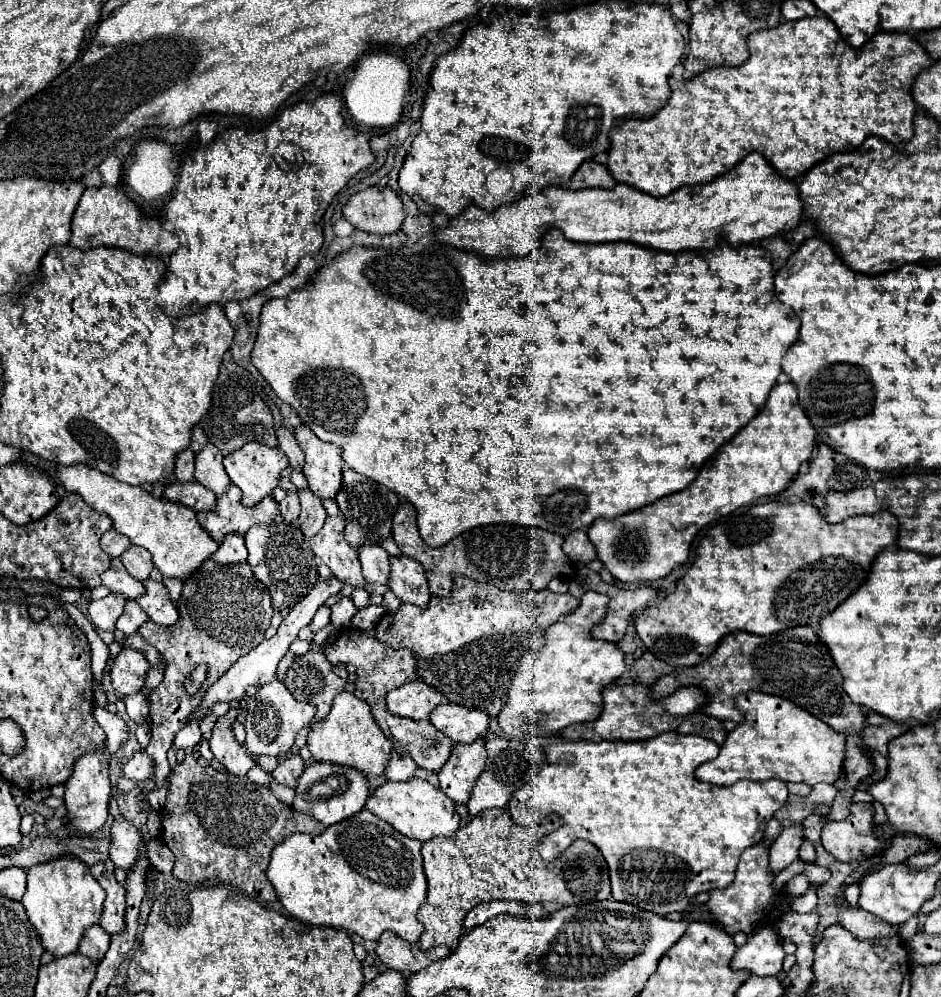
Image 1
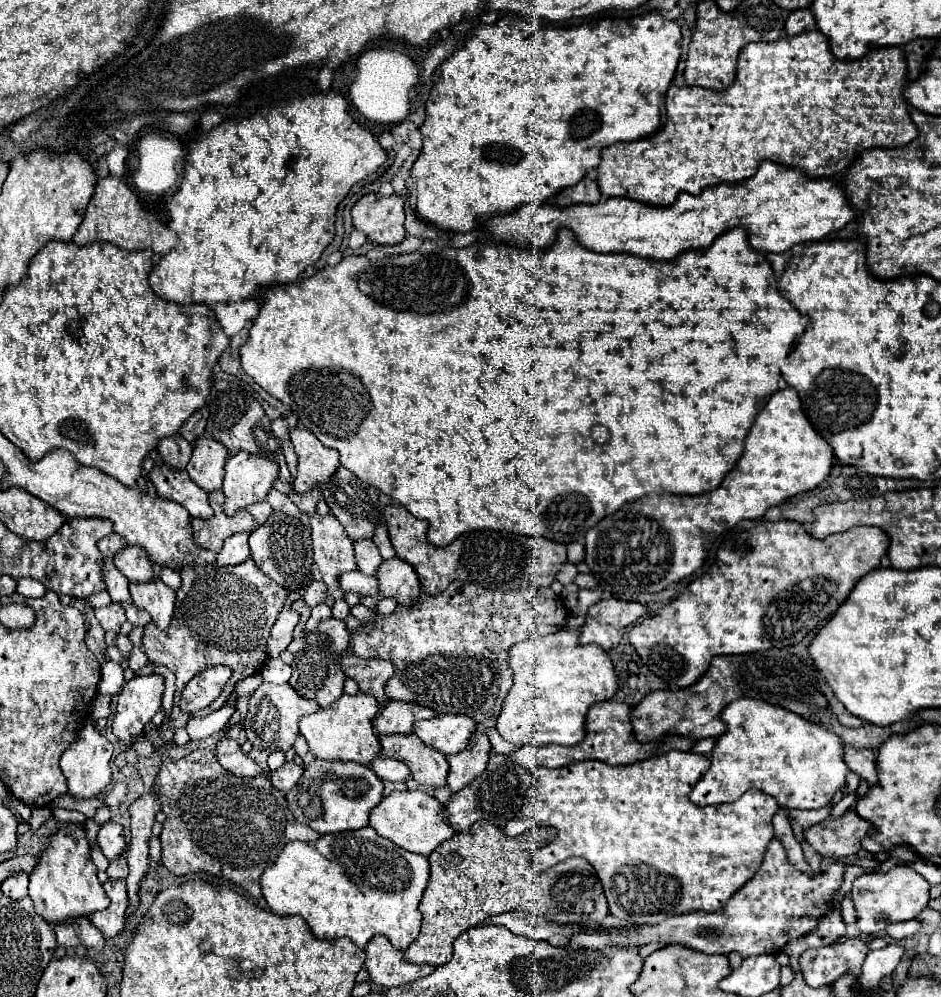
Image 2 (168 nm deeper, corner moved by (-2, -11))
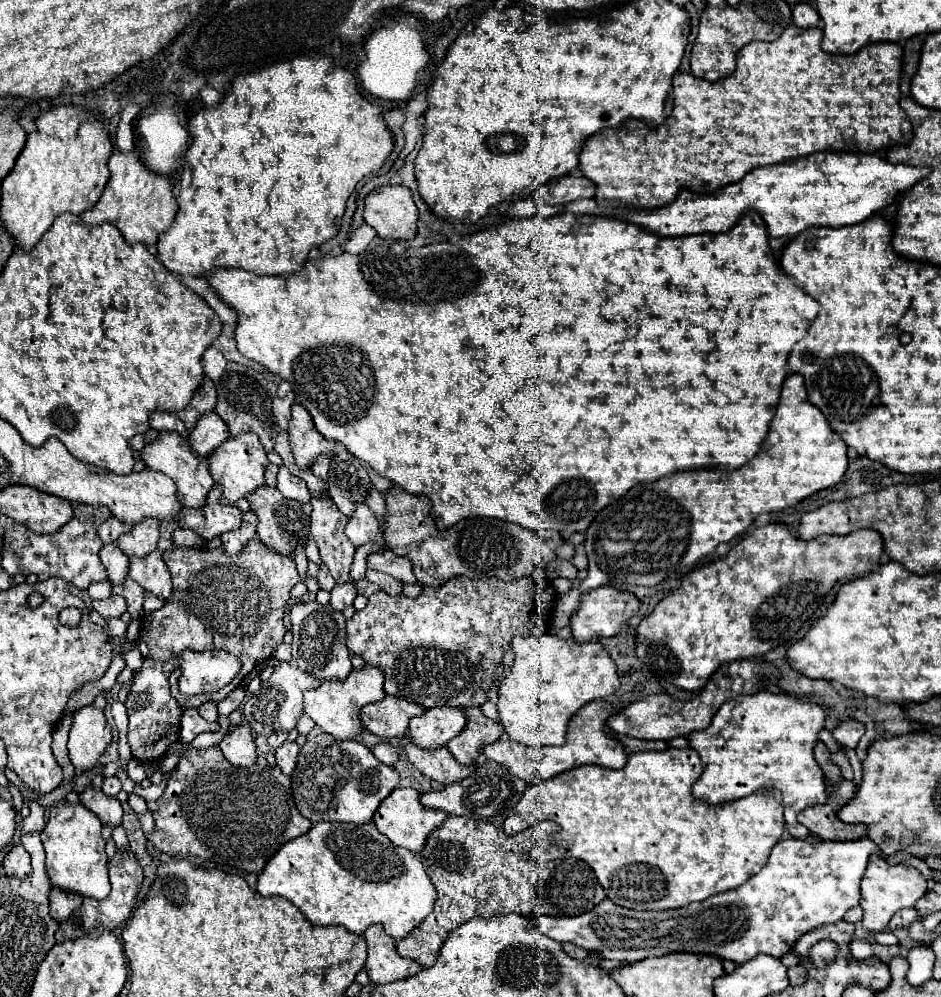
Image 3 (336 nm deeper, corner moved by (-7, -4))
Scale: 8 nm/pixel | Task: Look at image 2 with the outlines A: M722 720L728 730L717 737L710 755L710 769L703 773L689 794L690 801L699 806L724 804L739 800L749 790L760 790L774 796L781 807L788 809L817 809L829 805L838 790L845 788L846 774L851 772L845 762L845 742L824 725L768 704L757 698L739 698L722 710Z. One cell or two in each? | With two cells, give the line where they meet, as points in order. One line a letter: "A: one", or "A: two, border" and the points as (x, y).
A: one

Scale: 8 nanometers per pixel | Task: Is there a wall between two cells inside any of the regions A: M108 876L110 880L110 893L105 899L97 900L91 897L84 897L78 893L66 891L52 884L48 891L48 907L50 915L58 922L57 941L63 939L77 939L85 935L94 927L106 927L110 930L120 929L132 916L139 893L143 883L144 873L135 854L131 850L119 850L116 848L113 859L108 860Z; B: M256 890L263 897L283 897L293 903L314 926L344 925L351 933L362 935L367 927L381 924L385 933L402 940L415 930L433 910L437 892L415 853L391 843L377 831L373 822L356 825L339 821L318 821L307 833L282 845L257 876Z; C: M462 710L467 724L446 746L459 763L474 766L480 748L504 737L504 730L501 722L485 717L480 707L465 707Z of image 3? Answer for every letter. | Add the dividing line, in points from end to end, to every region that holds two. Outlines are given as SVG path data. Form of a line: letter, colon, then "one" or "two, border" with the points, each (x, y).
A: two, border (83, 896), (80, 906), (58, 922)
B: one
C: one

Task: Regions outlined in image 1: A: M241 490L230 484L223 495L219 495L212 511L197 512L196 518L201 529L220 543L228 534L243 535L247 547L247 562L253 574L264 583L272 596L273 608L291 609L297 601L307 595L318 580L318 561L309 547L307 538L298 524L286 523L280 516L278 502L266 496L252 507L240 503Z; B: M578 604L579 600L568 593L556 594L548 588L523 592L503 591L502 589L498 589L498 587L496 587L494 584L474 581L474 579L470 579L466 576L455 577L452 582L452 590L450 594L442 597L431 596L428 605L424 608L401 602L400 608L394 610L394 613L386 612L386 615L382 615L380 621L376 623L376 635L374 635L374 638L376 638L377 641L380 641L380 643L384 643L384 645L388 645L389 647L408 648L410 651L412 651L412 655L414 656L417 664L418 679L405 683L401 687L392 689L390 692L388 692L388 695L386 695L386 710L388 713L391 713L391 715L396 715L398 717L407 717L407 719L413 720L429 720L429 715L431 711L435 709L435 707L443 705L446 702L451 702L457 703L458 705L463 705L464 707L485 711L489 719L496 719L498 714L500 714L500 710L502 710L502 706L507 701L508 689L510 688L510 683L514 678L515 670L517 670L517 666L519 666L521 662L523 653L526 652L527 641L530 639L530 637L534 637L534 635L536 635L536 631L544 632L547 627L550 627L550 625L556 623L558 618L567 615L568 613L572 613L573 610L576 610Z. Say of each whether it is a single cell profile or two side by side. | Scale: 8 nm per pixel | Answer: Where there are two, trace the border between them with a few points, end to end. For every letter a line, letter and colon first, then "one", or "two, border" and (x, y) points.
A: two, border (279, 515), (267, 524), (253, 525), (245, 535)
B: two, border (418, 679), (438, 690), (449, 701)

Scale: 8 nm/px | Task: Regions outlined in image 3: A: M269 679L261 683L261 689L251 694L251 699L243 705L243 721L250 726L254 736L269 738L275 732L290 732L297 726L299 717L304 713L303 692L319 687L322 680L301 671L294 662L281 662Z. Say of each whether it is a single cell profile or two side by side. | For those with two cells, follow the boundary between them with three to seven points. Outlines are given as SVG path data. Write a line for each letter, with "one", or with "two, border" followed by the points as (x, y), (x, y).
A: one

